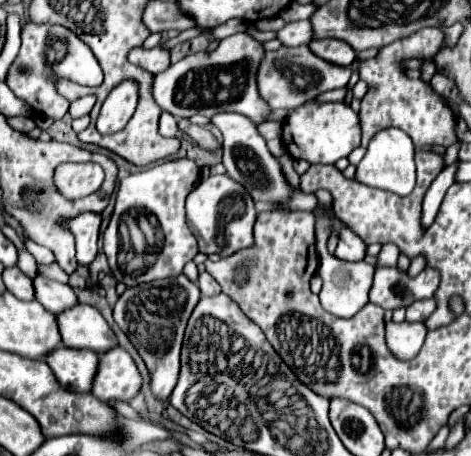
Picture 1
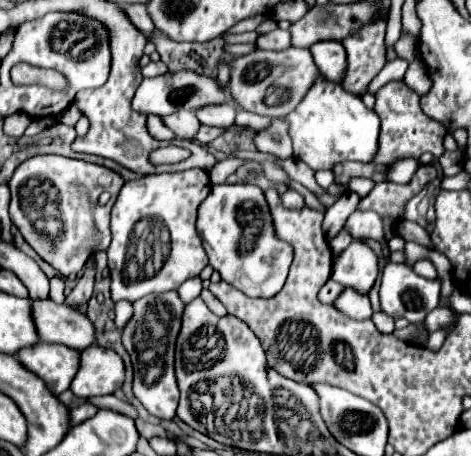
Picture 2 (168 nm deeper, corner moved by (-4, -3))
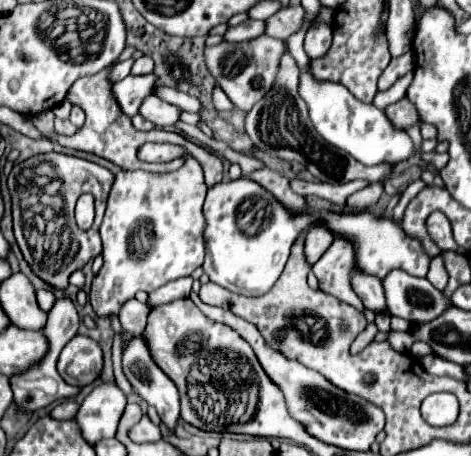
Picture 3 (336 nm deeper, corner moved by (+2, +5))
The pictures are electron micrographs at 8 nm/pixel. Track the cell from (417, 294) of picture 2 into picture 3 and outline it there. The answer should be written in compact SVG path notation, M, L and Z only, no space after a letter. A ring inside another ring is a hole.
M399 268L383 278L383 288L389 312L409 322L423 324L423 320L433 320L447 308L443 292L427 278L411 276Z

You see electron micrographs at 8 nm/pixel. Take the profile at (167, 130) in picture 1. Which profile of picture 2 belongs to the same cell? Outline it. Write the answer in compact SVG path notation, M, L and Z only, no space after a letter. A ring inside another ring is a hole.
M147 116L147 128L153 138L159 138L159 140L173 140L175 138L175 134L171 134L171 130L161 122L159 116Z

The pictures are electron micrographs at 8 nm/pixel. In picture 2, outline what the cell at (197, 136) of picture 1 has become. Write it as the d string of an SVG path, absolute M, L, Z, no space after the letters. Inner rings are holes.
M173 112L171 116L161 116L163 124L175 132L177 138L193 138L199 130L199 120L193 112Z

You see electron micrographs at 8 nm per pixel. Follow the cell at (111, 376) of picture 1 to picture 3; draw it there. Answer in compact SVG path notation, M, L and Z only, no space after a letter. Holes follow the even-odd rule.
M89 336L71 338L57 360L61 378L71 386L87 386L97 380L103 370L103 350Z

